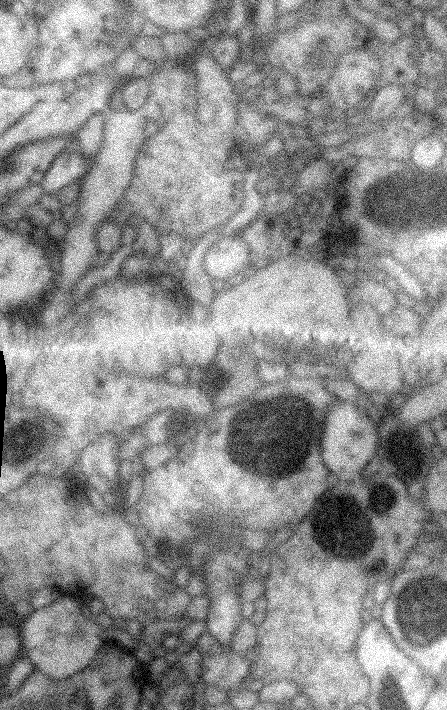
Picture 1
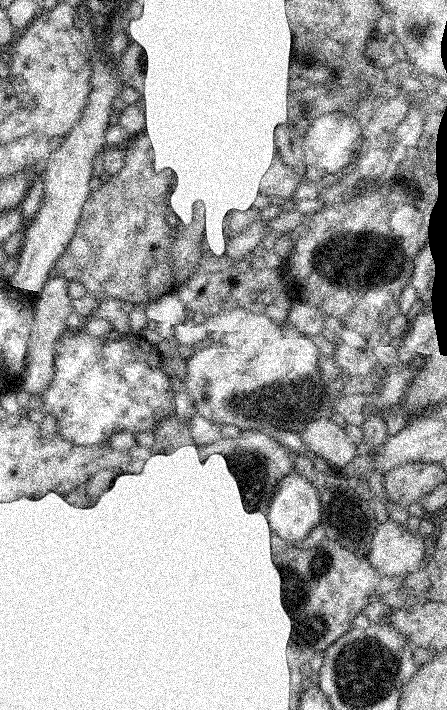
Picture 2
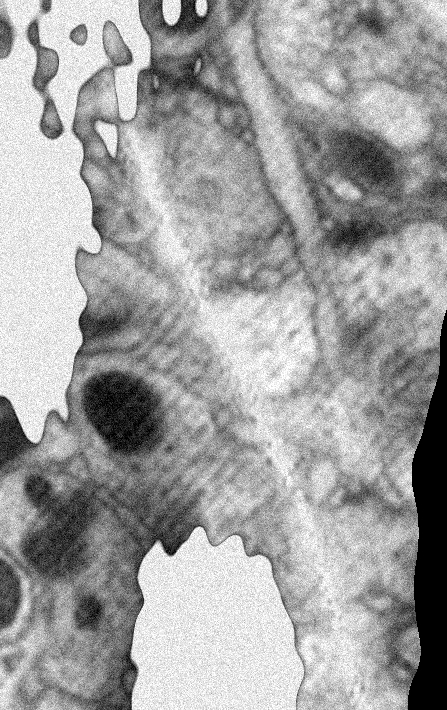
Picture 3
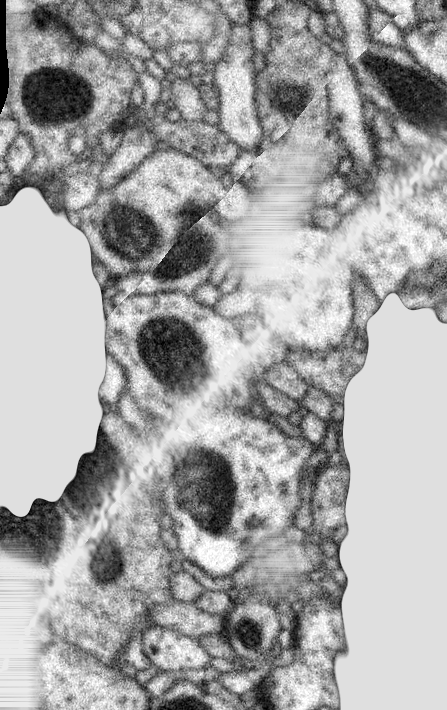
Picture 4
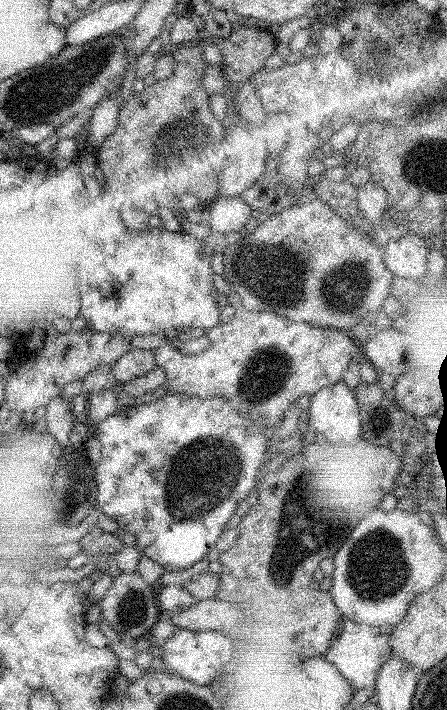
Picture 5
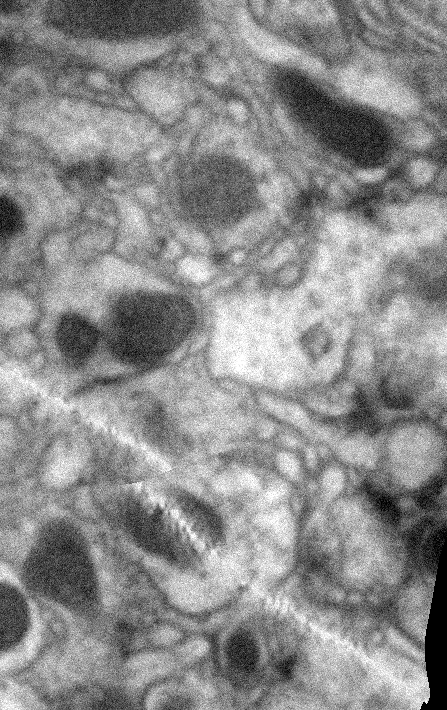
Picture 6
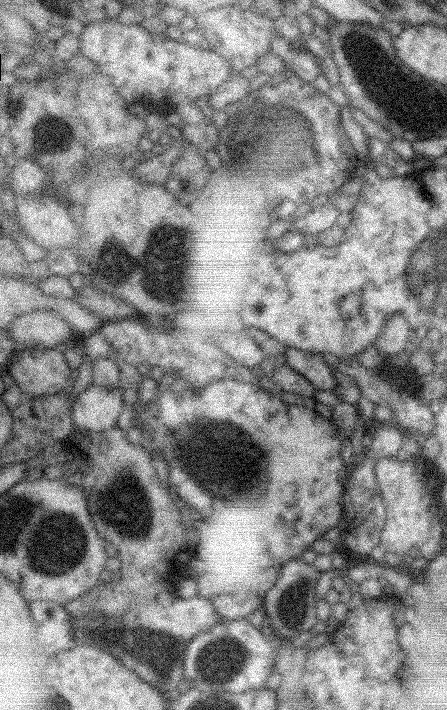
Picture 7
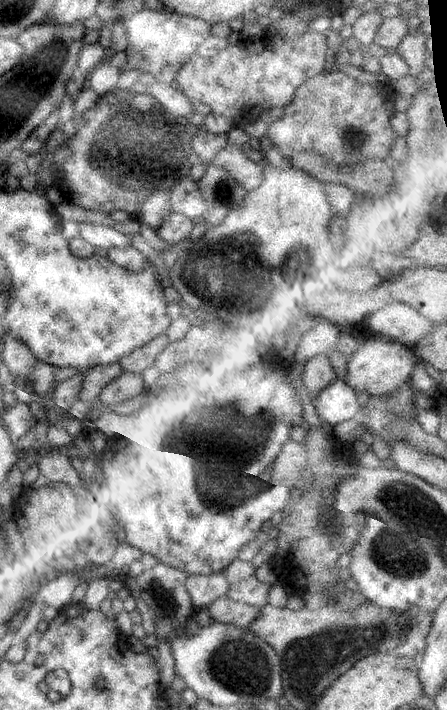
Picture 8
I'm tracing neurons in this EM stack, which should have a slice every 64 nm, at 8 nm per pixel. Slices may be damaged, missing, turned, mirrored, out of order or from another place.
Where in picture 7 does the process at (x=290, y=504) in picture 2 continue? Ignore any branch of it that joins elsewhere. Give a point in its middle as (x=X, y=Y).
(x=96, y=410)

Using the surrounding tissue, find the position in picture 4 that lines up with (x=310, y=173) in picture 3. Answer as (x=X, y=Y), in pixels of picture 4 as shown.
(x=376, y=111)

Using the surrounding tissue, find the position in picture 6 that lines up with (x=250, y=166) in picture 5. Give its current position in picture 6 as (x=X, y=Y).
(x=175, y=220)

